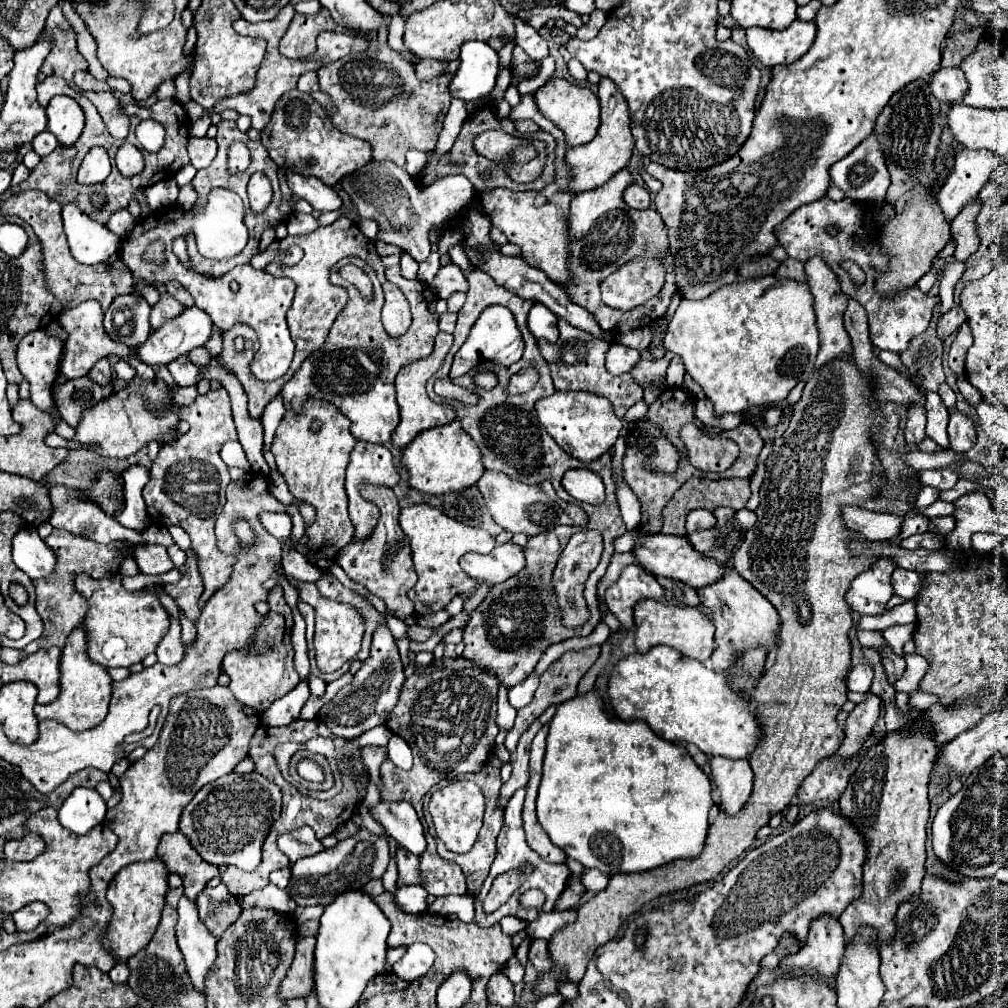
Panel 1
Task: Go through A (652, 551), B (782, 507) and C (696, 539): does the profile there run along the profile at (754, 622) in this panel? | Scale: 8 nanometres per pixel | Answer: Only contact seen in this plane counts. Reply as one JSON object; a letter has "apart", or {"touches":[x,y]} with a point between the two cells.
{"A":{"touches":[716,581]},"B":{"touches":[766,598]},"C":"apart"}

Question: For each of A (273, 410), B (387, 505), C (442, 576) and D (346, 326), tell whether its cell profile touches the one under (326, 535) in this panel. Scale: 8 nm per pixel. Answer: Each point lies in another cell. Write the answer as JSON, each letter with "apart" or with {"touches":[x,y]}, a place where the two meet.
{"A":{"touches":[276,429]},"B":{"touches":[340,550]},"C":"apart","D":{"touches":[330,404]}}

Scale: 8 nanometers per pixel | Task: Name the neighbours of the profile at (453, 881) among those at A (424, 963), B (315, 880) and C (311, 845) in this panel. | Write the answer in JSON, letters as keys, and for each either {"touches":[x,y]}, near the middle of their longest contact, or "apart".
{"A":"apart","B":"apart","C":"apart"}

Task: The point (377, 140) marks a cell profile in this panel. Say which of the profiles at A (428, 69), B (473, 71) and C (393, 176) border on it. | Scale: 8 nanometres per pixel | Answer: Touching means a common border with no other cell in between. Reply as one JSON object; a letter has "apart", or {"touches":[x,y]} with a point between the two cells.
{"A":{"touches":[431,78]},"B":{"touches":[447,87]},"C":{"touches":[389,161]}}

